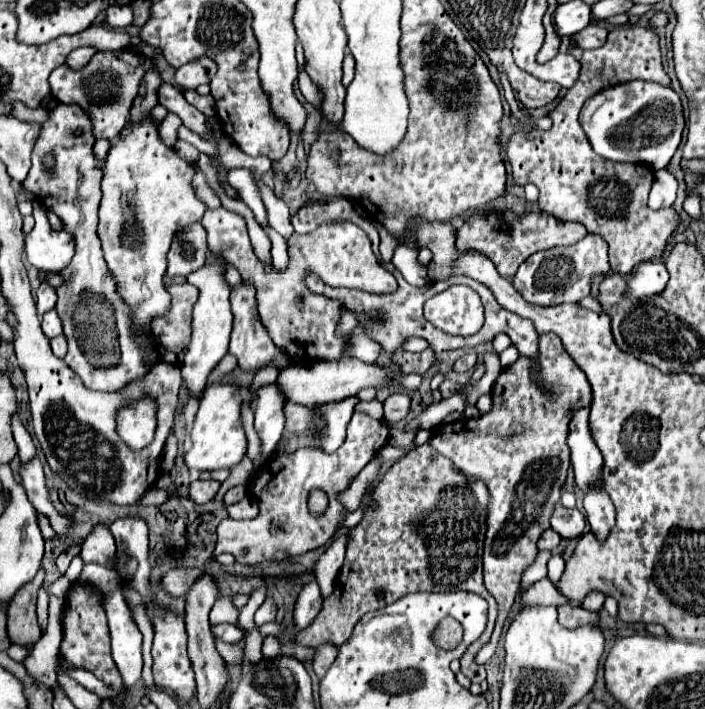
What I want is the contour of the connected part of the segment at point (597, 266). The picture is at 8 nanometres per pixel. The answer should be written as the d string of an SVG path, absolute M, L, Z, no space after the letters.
M587 235L575 245L553 247L547 251L537 251L523 265L519 265L513 275L513 287L523 295L525 301L535 305L557 305L557 303L575 303L591 293L591 281L597 275L607 275L607 243L599 235Z

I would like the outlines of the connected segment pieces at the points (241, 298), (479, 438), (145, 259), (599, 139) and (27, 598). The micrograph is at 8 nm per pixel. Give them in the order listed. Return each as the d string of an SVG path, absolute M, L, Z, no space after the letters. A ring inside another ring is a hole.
M239 285L231 289L231 311L233 311L233 331L231 331L231 343L229 343L229 353L237 357L239 369L241 371L253 371L257 373L269 363L281 363L283 353L273 345L269 339L265 327L259 321L257 315L257 303L255 303L255 289L249 285Z
M543 333L539 335L539 375L543 377L543 385L551 389L551 393L543 393L543 385L535 385L531 381L531 361L527 357L519 357L511 367L505 367L501 375L497 377L491 397L493 397L493 409L477 419L457 419L447 425L439 425L433 429L433 435L429 439L429 445L453 461L453 465L461 473L475 475L477 479L487 483L487 489L491 493L489 503L489 515L487 515L487 537L485 537L485 553L483 553L483 577L487 591L495 597L499 605L499 617L493 629L489 642L478 652L475 661L478 664L486 664L495 654L497 645L503 630L503 623L507 619L507 613L513 605L513 599L521 585L523 571L537 559L537 541L545 529L549 529L549 517L553 513L553 507L557 505L561 497L561 487L567 477L569 467L569 449L567 449L567 425L571 421L571 413L581 407L589 407L591 403L591 385L585 377L585 373L577 367L575 361L571 361L569 353L559 343L559 337L555 333Z
M147 113L147 117L139 121L139 125L131 125L131 129L127 129L127 137L119 135L113 141L103 167L103 181L101 181L103 197L99 207L99 231L97 231L103 245L105 261L119 283L119 291L125 303L129 303L129 307L135 311L135 331L145 333L147 337L151 337L151 327L149 327L151 319L167 313L171 301L171 295L163 285L171 239L183 227L201 221L203 213L207 211L207 205L197 197L193 187L195 165L181 159L173 147L167 147L163 145L163 141L159 141L159 125L161 123L155 121L151 113ZM131 239L139 239L141 245L125 247L127 241Z
M629 81L589 97L579 121L597 155L609 161L643 163L653 169L667 167L685 127L679 95L669 87L649 81Z
M39 569L35 579L23 589L19 589L19 593L11 599L7 609L7 635L11 643L27 647L29 651L41 639L41 629L37 625L37 615L35 615L35 601L37 601L37 589L43 583L43 575L45 571Z

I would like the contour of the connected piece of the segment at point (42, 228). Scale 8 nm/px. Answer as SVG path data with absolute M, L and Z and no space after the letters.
M39 203L39 215L35 215L35 227L25 235L25 255L39 271L61 271L73 257L73 239L65 231L49 227L45 207Z

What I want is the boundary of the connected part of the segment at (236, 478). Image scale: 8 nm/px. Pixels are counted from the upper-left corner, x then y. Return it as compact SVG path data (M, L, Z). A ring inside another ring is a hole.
M245 455L242 461L232 468L229 477L221 484L220 490L216 494L214 501L221 501L225 493L237 485L249 484L249 479L254 473L254 466L251 459Z

